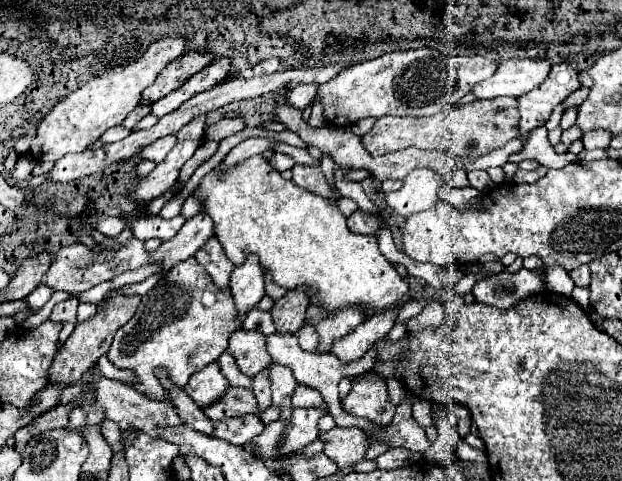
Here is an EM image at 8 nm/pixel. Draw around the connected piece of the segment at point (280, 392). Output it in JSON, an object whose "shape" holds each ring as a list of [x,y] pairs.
{"shape":[[[269,365],[269,381],[271,381],[271,393],[273,393],[273,405],[281,407],[281,417],[289,417],[293,411],[291,397],[297,387],[297,381],[293,377],[293,371],[285,365]]]}

